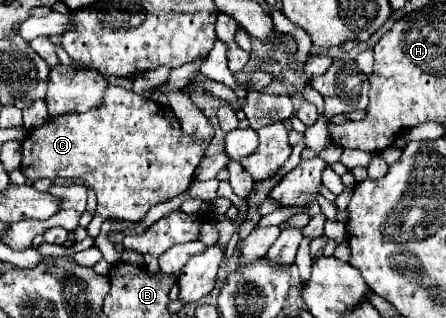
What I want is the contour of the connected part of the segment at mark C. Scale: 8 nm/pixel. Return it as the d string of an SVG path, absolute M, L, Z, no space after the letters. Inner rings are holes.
M110 87L104 97L102 109L90 113L68 113L50 117L40 129L34 129L22 141L22 163L20 171L26 179L86 179L88 187L96 189L98 195L98 211L102 211L102 219L120 217L126 221L140 221L146 217L150 207L170 201L188 191L194 181L194 171L202 161L210 139L198 141L182 133L182 129L174 129L164 117L164 107L152 99L140 97L136 93L124 91L122 87Z

